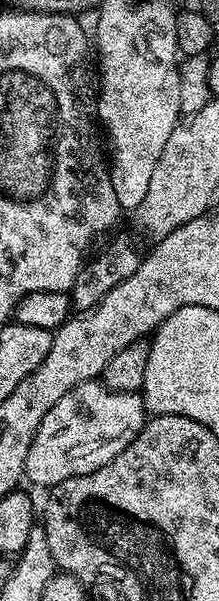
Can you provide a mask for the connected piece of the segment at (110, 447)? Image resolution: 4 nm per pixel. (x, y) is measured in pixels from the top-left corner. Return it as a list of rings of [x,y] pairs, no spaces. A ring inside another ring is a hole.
[[[100,381],[82,383],[45,414],[29,448],[24,477],[29,484],[45,485],[50,488],[69,478],[92,473],[107,462],[111,462],[140,433],[147,421],[142,397],[134,392],[117,392],[104,387]]]

